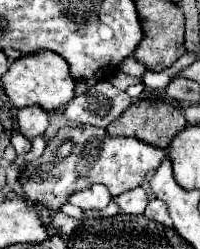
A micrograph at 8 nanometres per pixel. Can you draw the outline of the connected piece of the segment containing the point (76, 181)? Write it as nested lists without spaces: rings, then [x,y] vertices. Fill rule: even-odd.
[[[89,124],[82,126],[65,126],[61,128],[57,135],[47,143],[45,151],[39,159],[31,161],[23,171],[29,173],[29,177],[19,179],[19,183],[23,185],[23,191],[27,195],[27,201],[37,203],[37,213],[39,219],[45,227],[51,225],[51,217],[55,211],[61,211],[61,207],[67,203],[67,197],[89,189],[95,183],[101,183],[109,189],[111,197],[117,197],[125,191],[131,191],[135,187],[139,187],[145,179],[147,173],[155,171],[161,161],[165,159],[167,151],[159,149],[155,145],[143,143],[141,139],[135,137],[111,137],[109,133],[105,133],[103,128],[97,128]],[[71,141],[73,143],[73,151],[69,157],[65,159],[57,159],[57,149],[61,143]],[[43,163],[53,165],[51,171],[47,173],[37,173],[35,169],[41,167]]]

